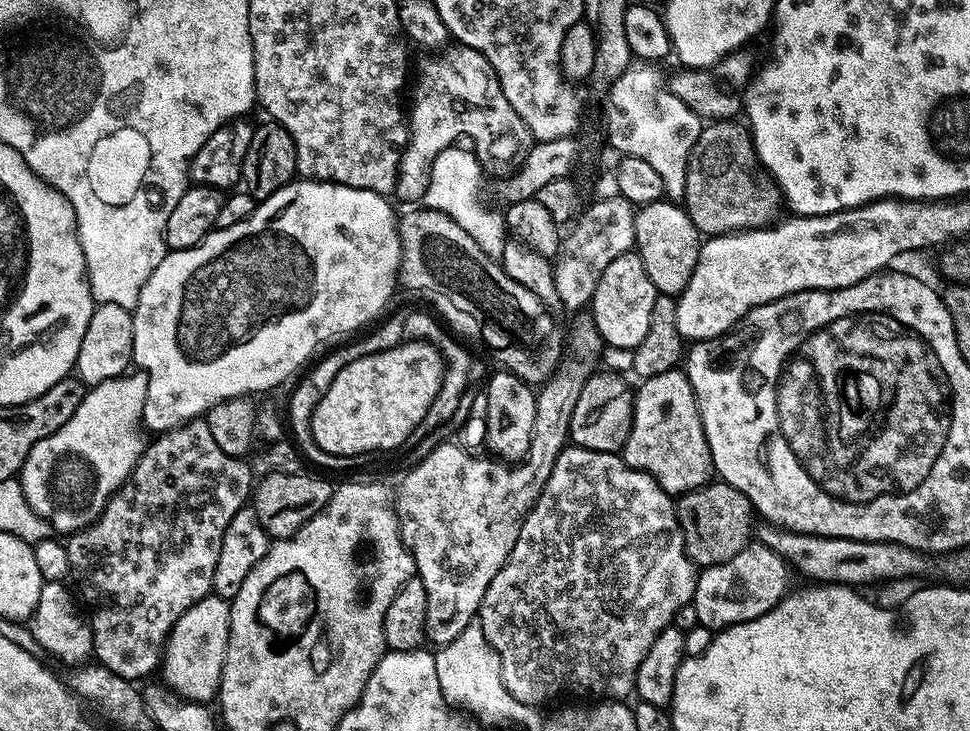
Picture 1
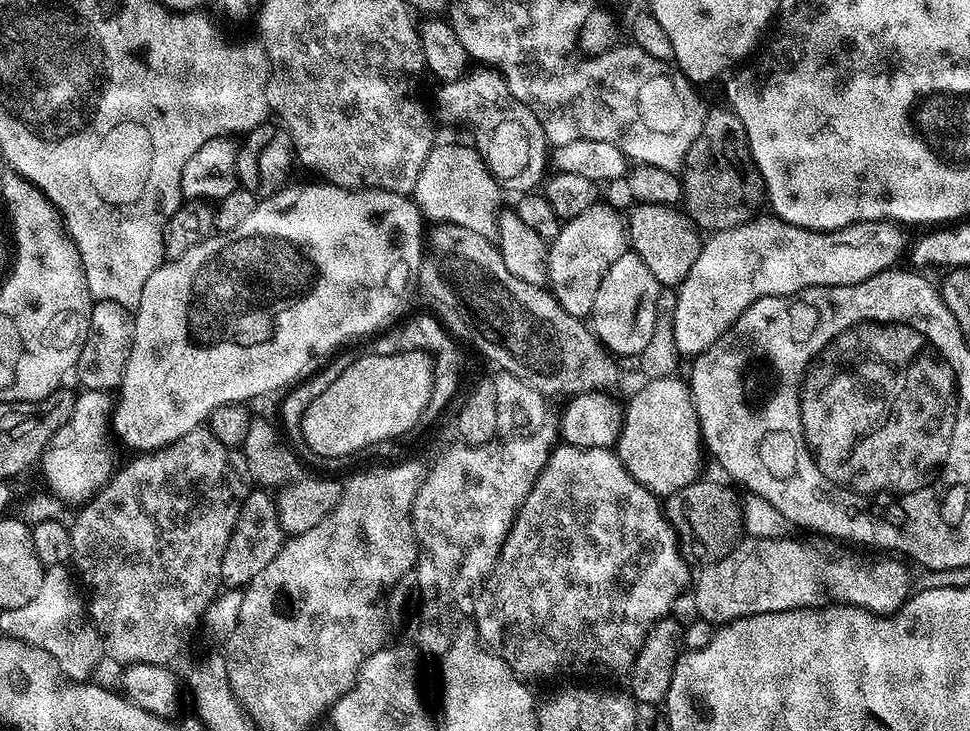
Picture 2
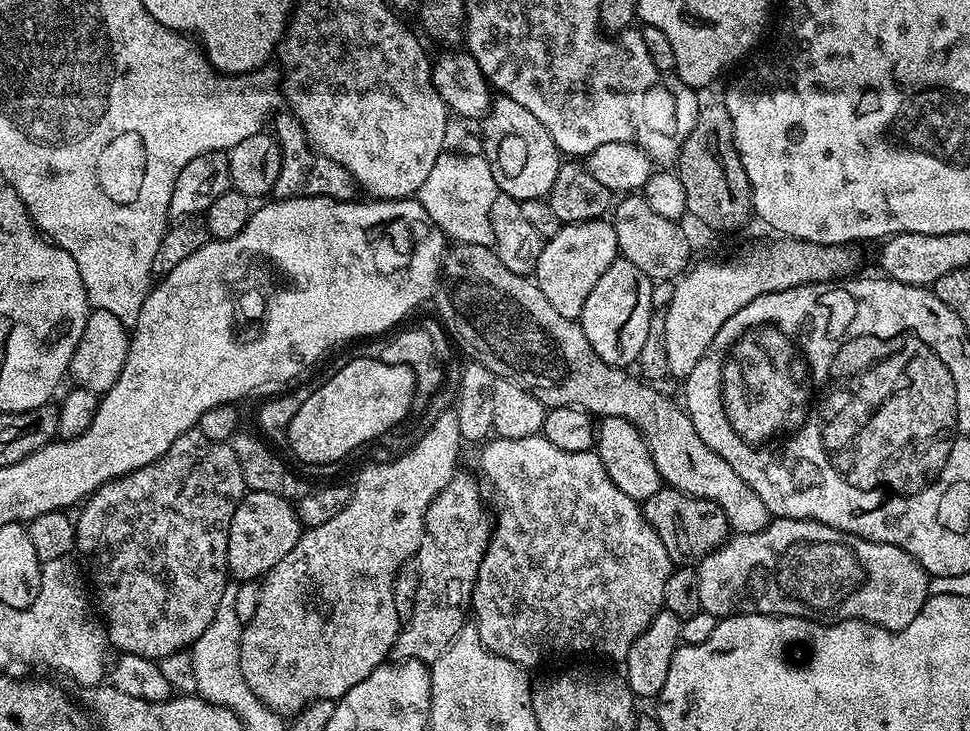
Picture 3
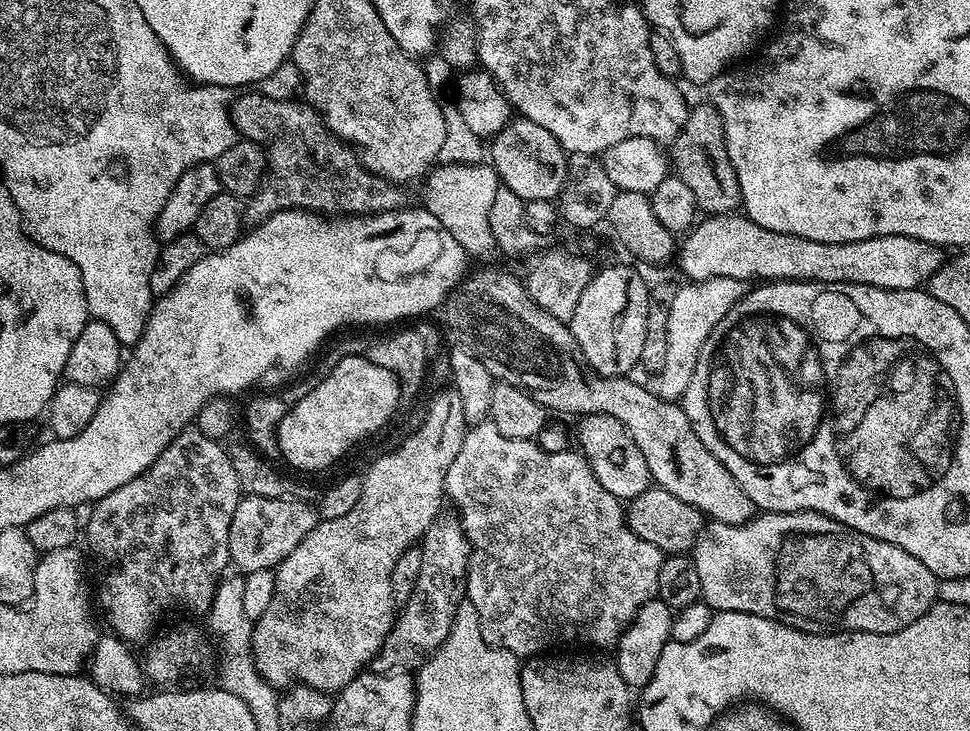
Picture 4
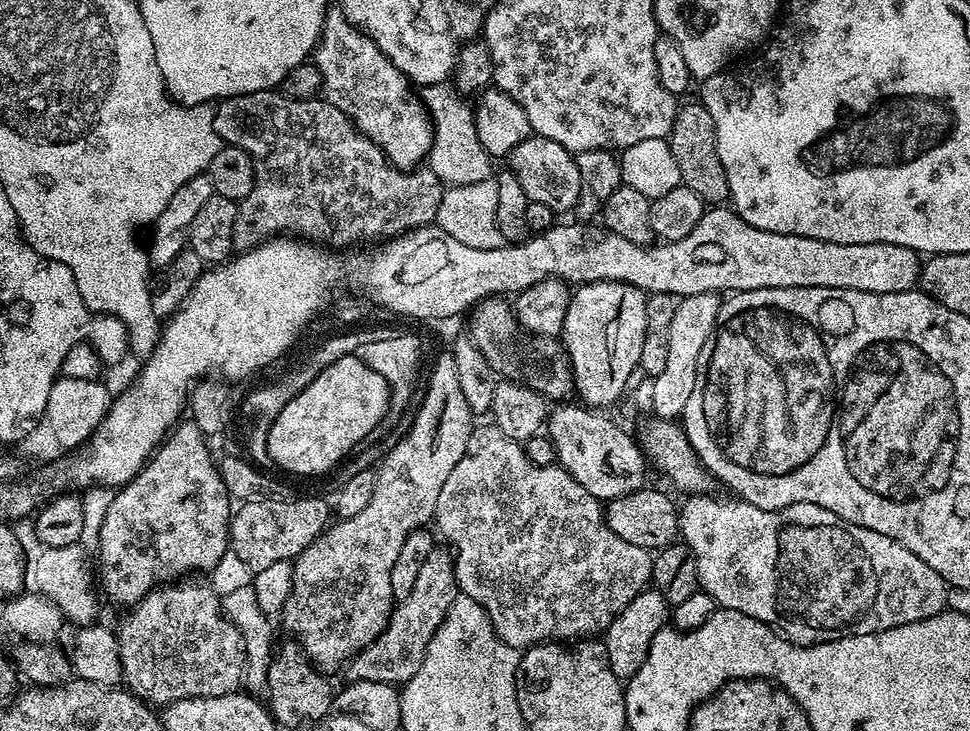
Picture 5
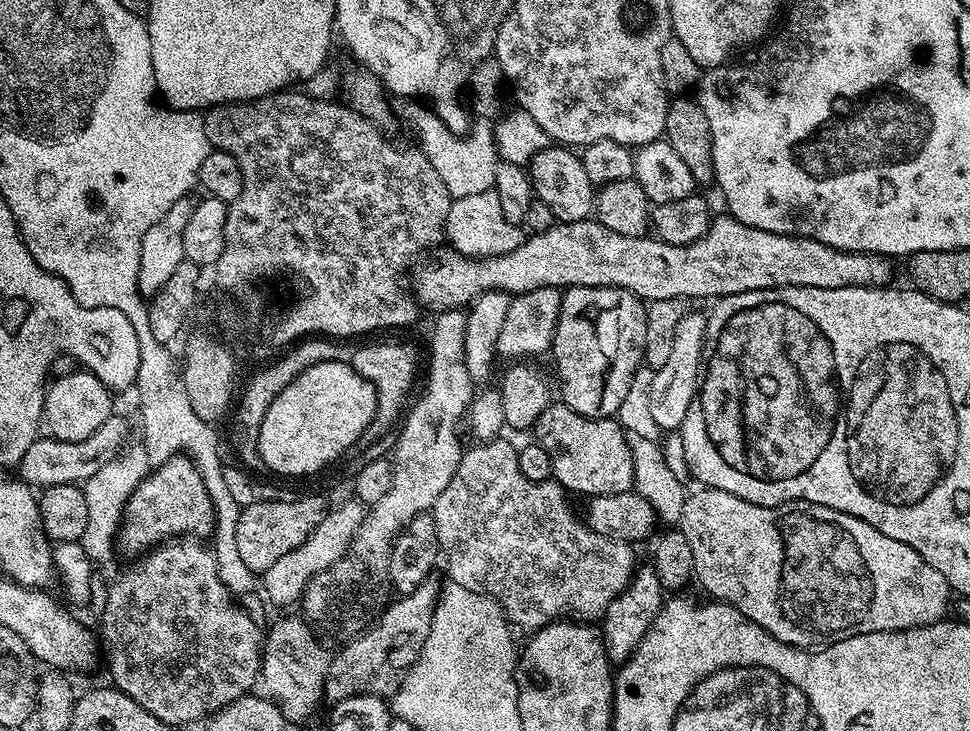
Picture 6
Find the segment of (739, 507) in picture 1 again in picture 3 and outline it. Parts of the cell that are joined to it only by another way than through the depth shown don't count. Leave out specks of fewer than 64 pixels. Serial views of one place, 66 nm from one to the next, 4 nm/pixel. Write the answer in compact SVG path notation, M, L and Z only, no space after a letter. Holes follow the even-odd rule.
M661 486L649 500L643 501L642 507L646 522L650 522L658 538L662 538L662 546L671 549L674 544L673 536L680 543L681 550L688 556L696 556L695 558L708 556L729 539L728 519L722 506L706 498L687 496L684 492L679 492L677 488Z

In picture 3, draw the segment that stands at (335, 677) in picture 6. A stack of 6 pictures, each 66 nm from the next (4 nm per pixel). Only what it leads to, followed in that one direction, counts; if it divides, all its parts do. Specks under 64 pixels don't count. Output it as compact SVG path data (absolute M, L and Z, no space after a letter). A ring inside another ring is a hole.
M453 475L426 510L424 537L418 553L420 579L414 584L416 597L412 600L412 613L409 616L407 613L391 650L396 660L420 660L432 665L466 623L464 612L466 616L466 609L472 603L472 591L494 524L489 513L487 516L480 512L481 485L477 477L460 475Z

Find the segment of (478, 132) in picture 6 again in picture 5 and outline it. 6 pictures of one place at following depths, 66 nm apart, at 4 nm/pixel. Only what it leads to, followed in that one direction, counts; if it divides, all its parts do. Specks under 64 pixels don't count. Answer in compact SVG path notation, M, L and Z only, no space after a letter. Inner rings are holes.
M442 80L440 83L423 85L420 97L433 120L432 146L428 167L445 185L470 185L491 177L492 158L478 140L475 109L455 88L455 83Z

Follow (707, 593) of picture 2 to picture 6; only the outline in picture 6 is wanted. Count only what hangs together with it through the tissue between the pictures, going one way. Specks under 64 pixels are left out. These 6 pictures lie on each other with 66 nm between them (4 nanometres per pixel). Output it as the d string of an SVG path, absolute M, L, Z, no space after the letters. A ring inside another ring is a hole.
M711 486L697 487L697 492L689 491L684 497L682 514L678 521L678 531L686 534L686 542L690 542L690 550L696 555L696 571L694 573L695 583L701 584L709 592L711 599L716 602L723 602L734 610L738 610L750 622L762 626L774 638L778 638L783 644L792 644L795 648L806 648L815 650L824 647L825 638L832 640L845 640L858 634L870 634L871 632L901 632L907 628L921 628L927 624L937 624L945 619L950 612L950 601L954 593L948 587L946 578L926 562L906 542L897 542L895 538L886 538L882 530L874 530L870 522L862 522L862 518L854 518L850 514L842 514L830 506L818 506L814 502L805 500L791 500L788 504L770 506L758 506L754 502L746 502L726 490L718 490Z

